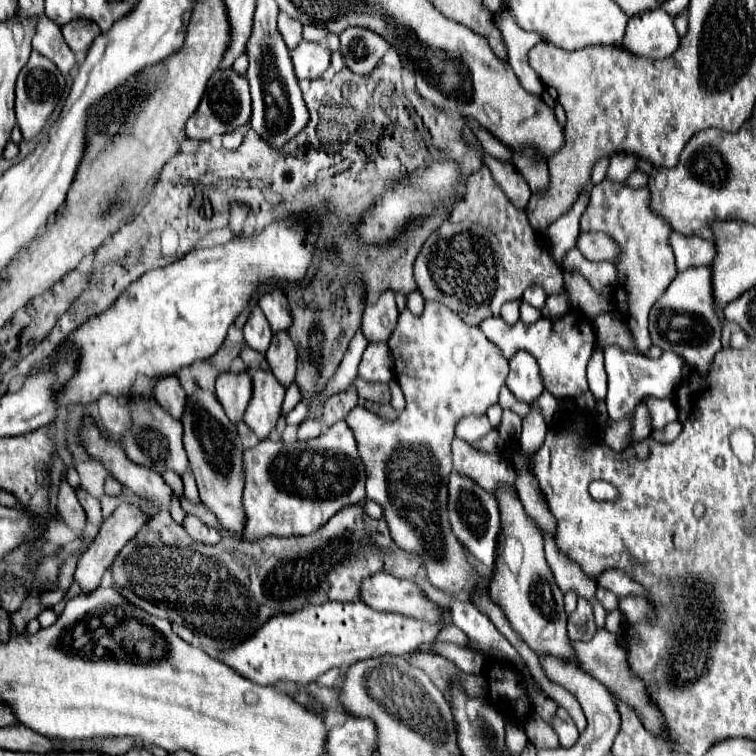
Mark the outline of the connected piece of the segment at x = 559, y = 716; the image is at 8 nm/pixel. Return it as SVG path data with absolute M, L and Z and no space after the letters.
M558 708L556 716L554 716L554 722L552 722L552 728L556 730L556 734L558 734L558 738L560 738L560 744L562 744L564 748L574 746L576 740L578 740L578 736L580 736L576 724L572 722L572 718L568 716L568 712L566 712L564 708Z

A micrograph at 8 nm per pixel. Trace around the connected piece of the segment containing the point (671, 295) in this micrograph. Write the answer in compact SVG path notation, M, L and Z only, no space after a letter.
M708 266L702 268L688 268L680 272L664 296L652 306L650 310L650 338L652 344L660 346L662 350L674 350L686 362L706 374L712 356L722 348L722 318L716 312L716 300L712 290L712 274Z

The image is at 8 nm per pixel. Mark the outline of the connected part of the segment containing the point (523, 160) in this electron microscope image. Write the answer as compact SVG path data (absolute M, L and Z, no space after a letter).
M514 152L514 162L518 172L526 178L532 194L542 194L548 186L550 186L550 174L546 168L546 162L534 162L530 160L532 154L524 154L524 152Z

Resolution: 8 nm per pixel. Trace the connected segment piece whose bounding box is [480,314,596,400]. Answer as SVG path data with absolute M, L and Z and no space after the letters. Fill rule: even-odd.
M564 314L556 320L540 318L532 324L524 324L518 320L514 326L508 326L502 318L486 318L486 322L480 322L480 328L486 338L494 342L502 350L502 354L506 354L506 358L512 358L512 354L516 354L518 350L528 350L538 360L546 390L552 392L556 398L578 398L588 390L586 364L596 346L594 326L590 326L588 318L570 320L568 314Z

